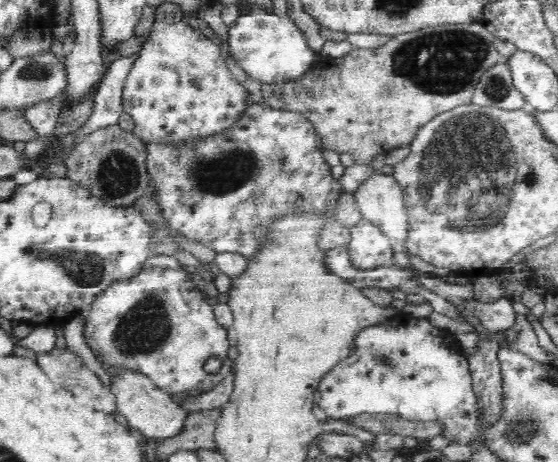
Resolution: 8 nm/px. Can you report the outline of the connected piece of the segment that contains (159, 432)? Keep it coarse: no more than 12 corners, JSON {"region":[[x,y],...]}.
{"region":[[146,376],[111,377],[117,412],[146,439],[182,432],[188,412]]}

